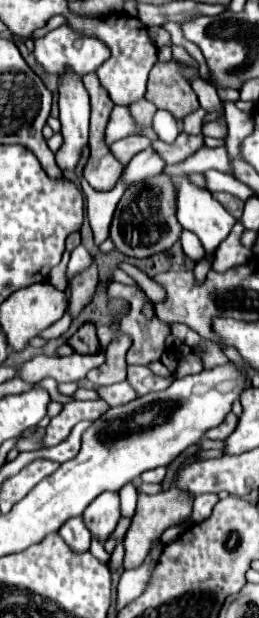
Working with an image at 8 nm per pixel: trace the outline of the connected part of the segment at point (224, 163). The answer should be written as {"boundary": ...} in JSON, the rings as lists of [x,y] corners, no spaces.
{"boundary":[[[203,146],[194,155],[186,157],[184,161],[176,165],[166,165],[164,175],[178,179],[182,175],[192,175],[192,173],[204,173],[208,169],[218,169],[222,173],[232,175],[232,159],[226,151],[226,147],[209,148]]]}

